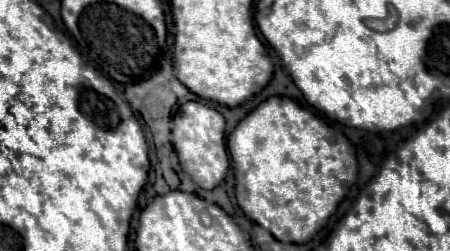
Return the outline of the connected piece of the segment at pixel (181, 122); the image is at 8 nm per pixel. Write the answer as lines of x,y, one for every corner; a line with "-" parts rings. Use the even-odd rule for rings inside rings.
187,101
175,113
173,123
175,123
175,127
173,127
173,147
177,151
181,169
201,189
215,189
225,179
227,169
229,169
223,115
215,109
199,103
199,101

